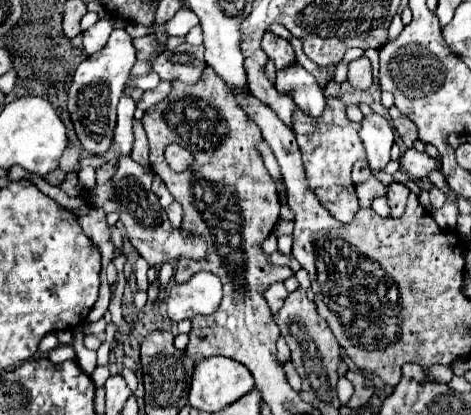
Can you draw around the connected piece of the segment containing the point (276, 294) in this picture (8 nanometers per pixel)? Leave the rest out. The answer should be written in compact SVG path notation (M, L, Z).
M273 282L273 284L269 286L269 290L265 292L265 298L267 298L267 302L269 302L271 312L275 314L275 312L281 308L281 304L285 302L285 298L287 298L287 290L285 290L283 282Z

